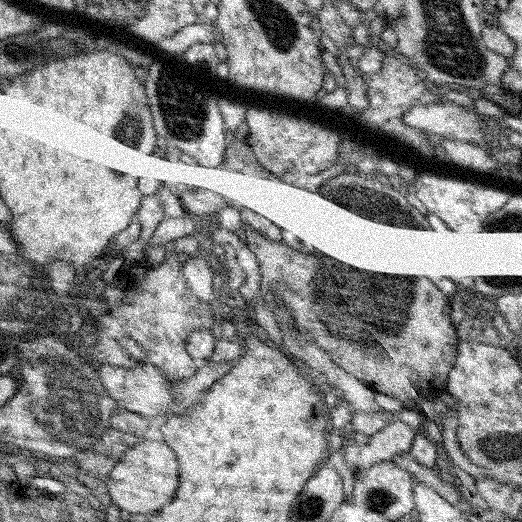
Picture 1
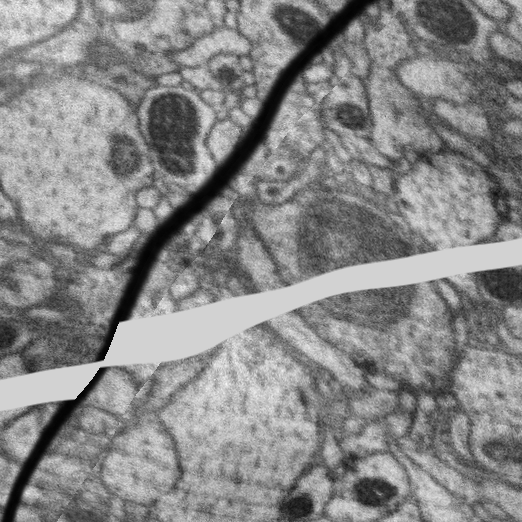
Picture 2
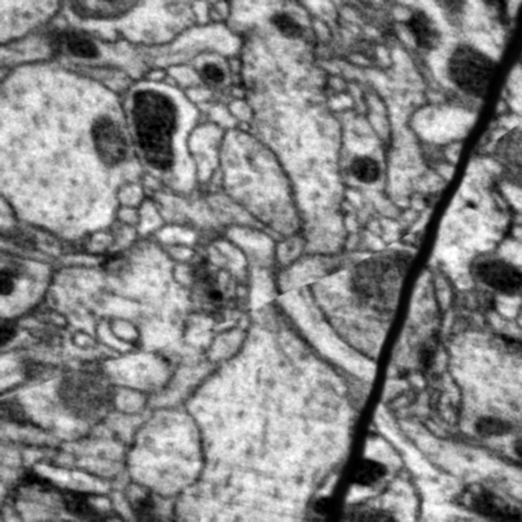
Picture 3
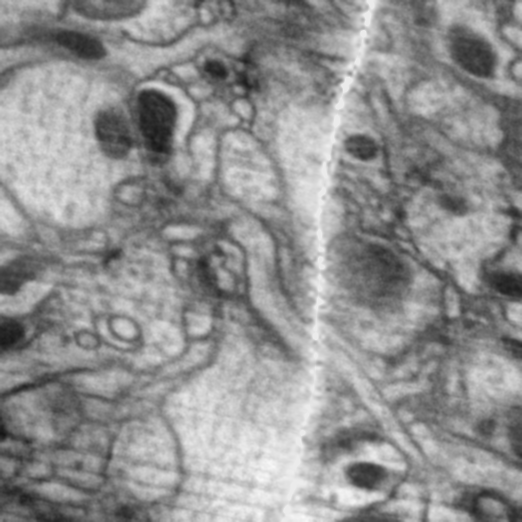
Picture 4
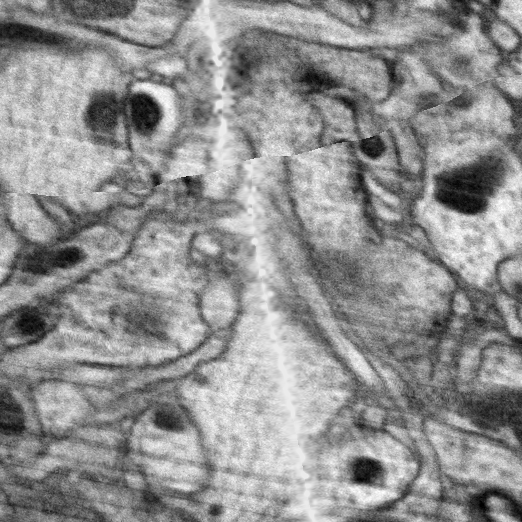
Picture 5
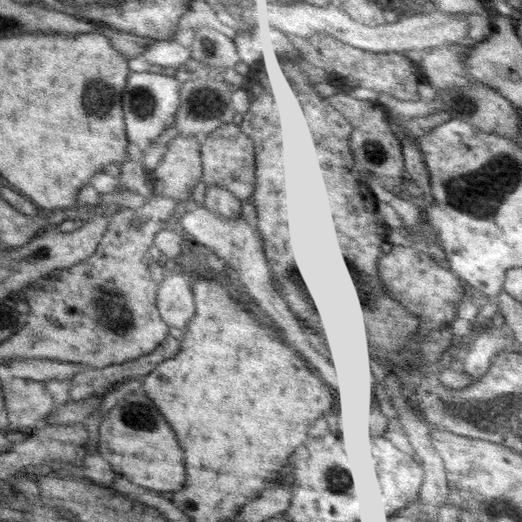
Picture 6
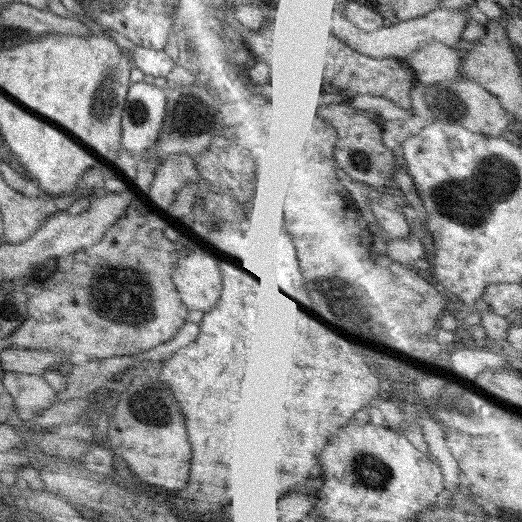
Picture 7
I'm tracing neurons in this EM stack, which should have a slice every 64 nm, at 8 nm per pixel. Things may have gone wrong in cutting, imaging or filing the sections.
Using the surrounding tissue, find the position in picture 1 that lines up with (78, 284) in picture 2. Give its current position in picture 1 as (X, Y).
(73, 298)

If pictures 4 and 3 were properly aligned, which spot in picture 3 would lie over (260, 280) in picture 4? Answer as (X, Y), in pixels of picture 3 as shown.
(259, 282)

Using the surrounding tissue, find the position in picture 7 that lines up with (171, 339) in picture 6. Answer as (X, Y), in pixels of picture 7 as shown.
(192, 326)

